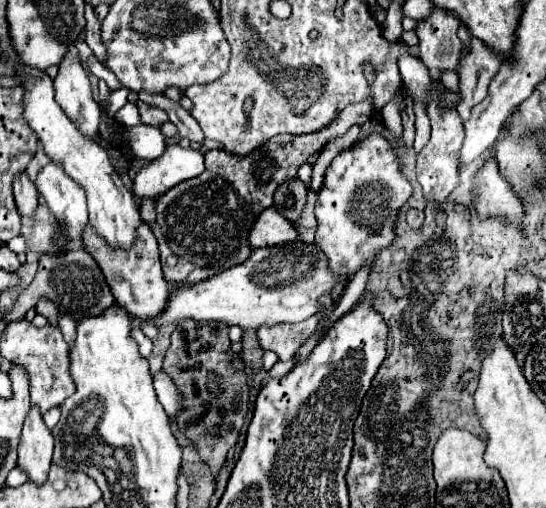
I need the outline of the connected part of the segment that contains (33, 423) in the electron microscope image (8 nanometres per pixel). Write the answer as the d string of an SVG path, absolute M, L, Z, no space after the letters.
M33 407L23 425L17 467L29 477L31 483L43 485L49 475L51 457L53 457L53 435L43 423L41 413Z

